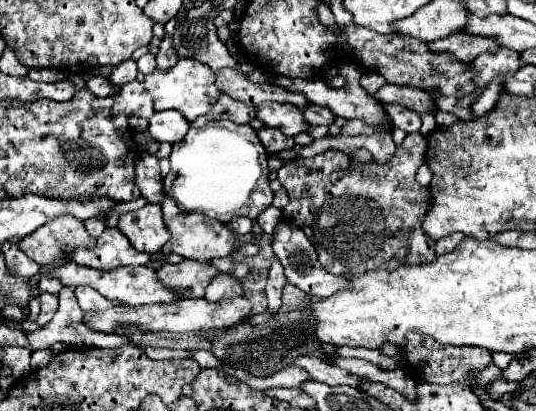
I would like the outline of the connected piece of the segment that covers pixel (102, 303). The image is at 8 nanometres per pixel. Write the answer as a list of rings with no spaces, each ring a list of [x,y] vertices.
[[[77,287],[77,301],[79,307],[83,311],[105,311],[109,307],[117,307],[117,305],[125,305],[125,303],[117,303],[117,301],[109,301],[103,295],[99,295],[95,289],[91,287]]]

